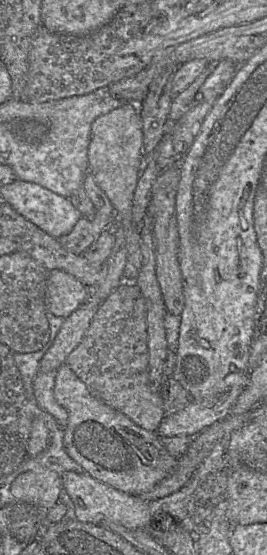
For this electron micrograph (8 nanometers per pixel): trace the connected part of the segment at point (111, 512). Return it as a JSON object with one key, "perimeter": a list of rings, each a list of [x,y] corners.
{"perimeter":[[[227,438],[219,441],[201,463],[189,482],[179,491],[161,499],[145,501],[140,496],[127,494],[100,482],[86,472],[76,473],[69,471],[63,473],[61,475],[63,488],[74,504],[75,519],[80,522],[100,525],[104,521],[109,520],[128,529],[145,529],[148,531],[148,526],[150,526],[154,517],[167,513],[172,516],[176,524],[180,524],[189,516],[188,503],[192,500],[197,488],[210,474],[226,467],[227,443]]]}

